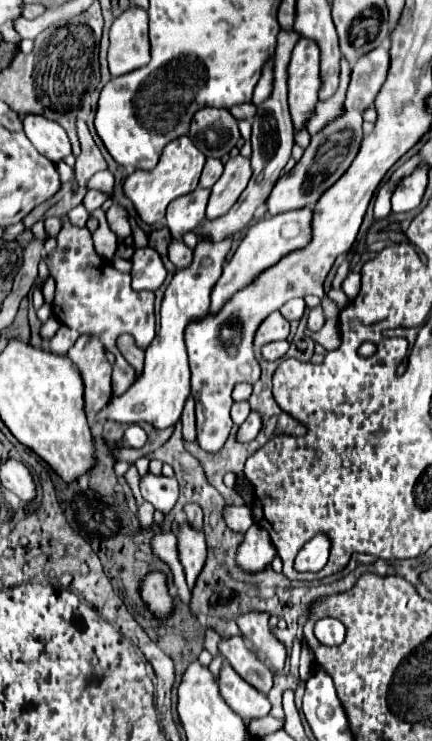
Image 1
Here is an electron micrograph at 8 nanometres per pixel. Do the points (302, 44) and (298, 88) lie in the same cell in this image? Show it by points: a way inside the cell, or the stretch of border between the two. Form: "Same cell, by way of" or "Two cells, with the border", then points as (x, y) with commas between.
Same cell, by way of (294, 69)

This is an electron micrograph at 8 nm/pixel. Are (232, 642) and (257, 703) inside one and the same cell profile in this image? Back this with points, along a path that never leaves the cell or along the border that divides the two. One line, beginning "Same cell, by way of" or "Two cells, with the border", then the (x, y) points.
Two cells, with the border (225, 663), (231, 665), (231, 667), (245, 681), (247, 681), (247, 683), (249, 683), (249, 685), (255, 687), (257, 691), (266, 694)

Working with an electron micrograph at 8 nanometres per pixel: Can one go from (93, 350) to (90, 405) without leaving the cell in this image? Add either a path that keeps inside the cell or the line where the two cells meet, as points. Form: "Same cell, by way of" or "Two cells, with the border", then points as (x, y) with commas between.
Same cell, by way of (97, 378)

